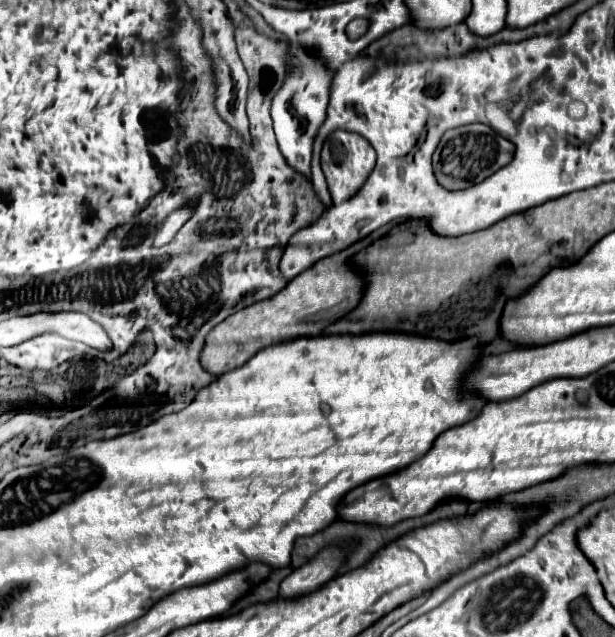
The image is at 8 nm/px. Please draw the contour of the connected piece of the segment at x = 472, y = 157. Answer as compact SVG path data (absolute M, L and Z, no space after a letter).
M473 123L473 125L449 129L443 135L433 157L433 167L439 183L453 191L453 189L471 187L473 183L481 183L483 179L499 171L503 165L507 165L513 159L513 155L515 155L515 145L509 139L493 131L489 125Z

